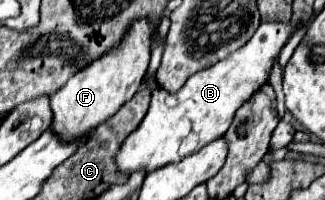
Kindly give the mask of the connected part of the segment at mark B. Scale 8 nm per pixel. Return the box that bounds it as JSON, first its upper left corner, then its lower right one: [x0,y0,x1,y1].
[113,23,293,175]

